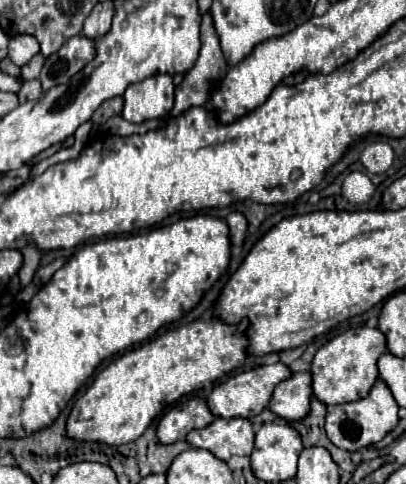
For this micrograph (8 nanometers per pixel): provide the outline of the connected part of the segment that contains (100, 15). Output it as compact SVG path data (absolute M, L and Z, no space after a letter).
M113 1L97 3L93 7L93 11L89 13L89 17L85 19L83 35L89 37L89 39L97 39L97 37L109 33L111 31L111 23L113 23L113 15L115 15Z

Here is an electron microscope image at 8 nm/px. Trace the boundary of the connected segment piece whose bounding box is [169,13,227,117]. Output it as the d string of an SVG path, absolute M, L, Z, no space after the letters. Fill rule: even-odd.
M205 13L201 21L201 51L199 57L185 73L183 83L175 89L175 107L169 117L179 117L191 107L201 107L209 99L209 89L211 83L221 79L225 75L227 63L223 59L221 47L219 47L219 37L213 29L211 15Z

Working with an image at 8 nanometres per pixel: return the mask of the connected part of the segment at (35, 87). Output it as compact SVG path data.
M33 79L31 83L23 83L21 91L19 91L19 103L27 103L27 101L35 101L41 97L41 83L37 79Z

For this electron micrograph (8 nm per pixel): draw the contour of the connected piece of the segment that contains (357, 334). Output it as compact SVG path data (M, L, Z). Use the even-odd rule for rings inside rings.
M357 327L341 333L339 337L325 343L313 357L313 393L325 405L349 403L363 399L373 383L377 381L377 359L385 353L385 335L379 329Z

